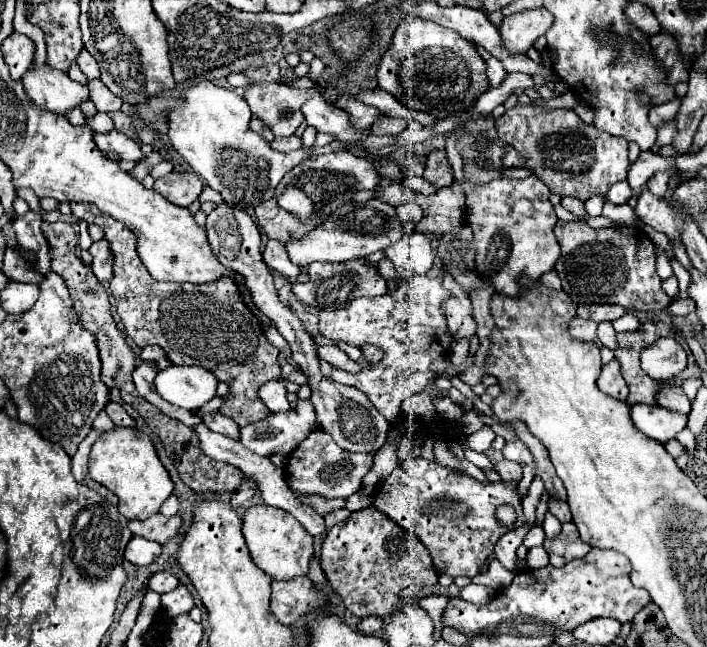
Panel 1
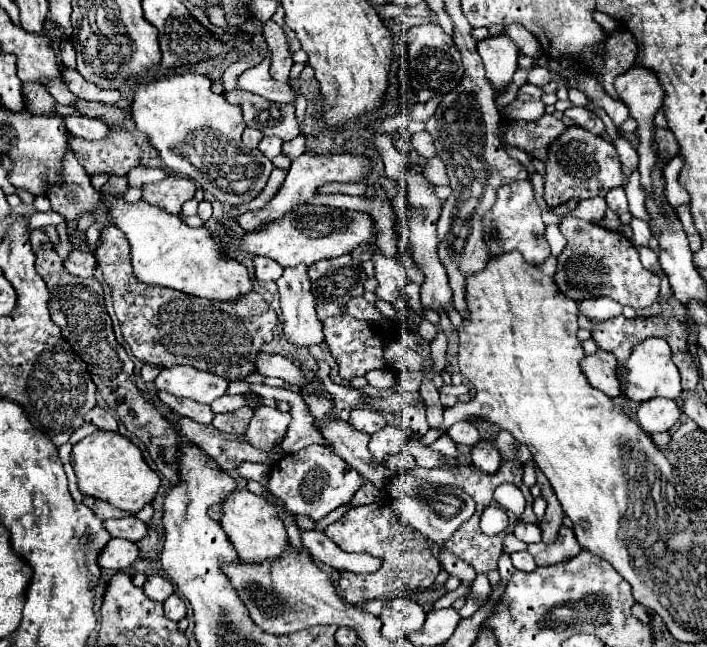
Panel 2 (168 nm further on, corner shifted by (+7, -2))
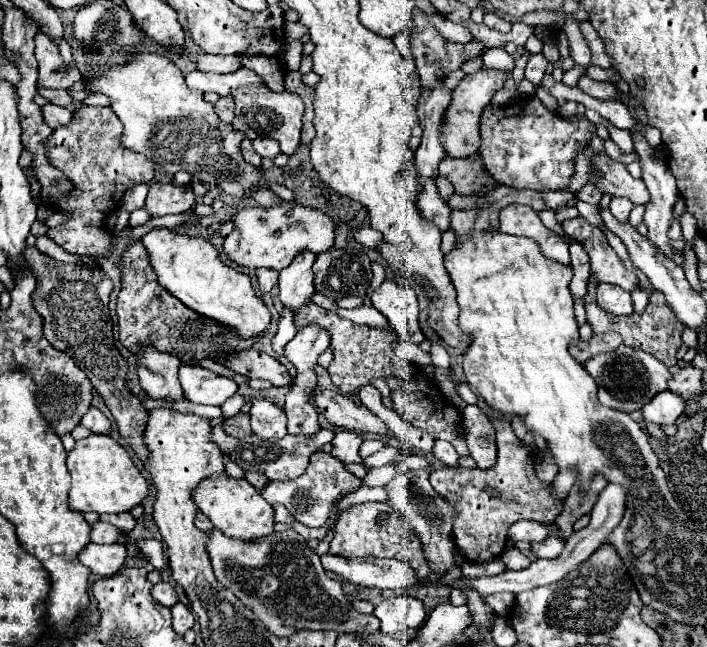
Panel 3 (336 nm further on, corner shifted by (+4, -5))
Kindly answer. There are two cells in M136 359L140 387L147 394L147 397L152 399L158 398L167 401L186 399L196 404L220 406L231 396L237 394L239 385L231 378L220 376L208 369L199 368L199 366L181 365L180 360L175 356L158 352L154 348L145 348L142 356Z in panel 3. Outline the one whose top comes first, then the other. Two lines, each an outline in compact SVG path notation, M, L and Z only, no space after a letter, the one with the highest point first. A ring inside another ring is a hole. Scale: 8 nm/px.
M145 348L137 359L140 387L147 397L177 401L183 399L183 389L178 380L181 362L175 356Z
M188 364L180 365L178 380L183 389L183 399L201 405L220 406L237 394L239 387L231 378Z

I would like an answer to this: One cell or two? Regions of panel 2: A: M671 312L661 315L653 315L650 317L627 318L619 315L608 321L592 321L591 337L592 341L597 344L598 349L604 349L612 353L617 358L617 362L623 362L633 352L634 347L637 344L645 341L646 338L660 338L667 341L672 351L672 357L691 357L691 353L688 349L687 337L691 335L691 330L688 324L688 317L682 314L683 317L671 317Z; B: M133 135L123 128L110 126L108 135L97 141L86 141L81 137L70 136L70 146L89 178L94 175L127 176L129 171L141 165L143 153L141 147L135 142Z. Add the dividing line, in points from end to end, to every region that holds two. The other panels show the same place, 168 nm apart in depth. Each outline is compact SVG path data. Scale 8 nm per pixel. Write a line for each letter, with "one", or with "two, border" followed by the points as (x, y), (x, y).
A: one
B: one

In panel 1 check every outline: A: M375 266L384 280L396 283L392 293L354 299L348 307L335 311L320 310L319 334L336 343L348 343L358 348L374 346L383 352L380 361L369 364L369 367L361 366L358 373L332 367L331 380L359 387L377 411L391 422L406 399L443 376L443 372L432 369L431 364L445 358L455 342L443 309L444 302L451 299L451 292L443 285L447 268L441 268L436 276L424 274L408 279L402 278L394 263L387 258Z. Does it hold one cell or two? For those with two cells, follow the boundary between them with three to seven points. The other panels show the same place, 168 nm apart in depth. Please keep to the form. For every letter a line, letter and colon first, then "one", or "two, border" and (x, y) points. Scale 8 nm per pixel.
A: one

